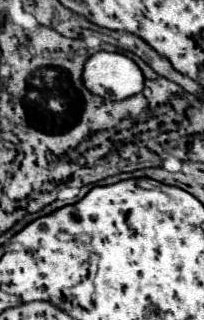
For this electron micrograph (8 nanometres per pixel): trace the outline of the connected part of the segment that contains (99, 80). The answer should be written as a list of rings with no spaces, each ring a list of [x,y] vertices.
[[[99,51],[87,59],[83,81],[91,93],[103,99],[121,101],[141,93],[145,77],[131,57]]]

